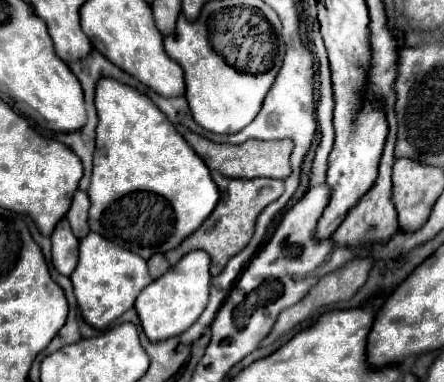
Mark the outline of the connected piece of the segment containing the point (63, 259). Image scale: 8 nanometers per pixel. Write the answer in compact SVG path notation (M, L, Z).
M61 219L57 223L51 235L51 243L53 243L53 267L61 275L69 277L75 271L77 261L79 261L79 241L71 233L67 219Z

